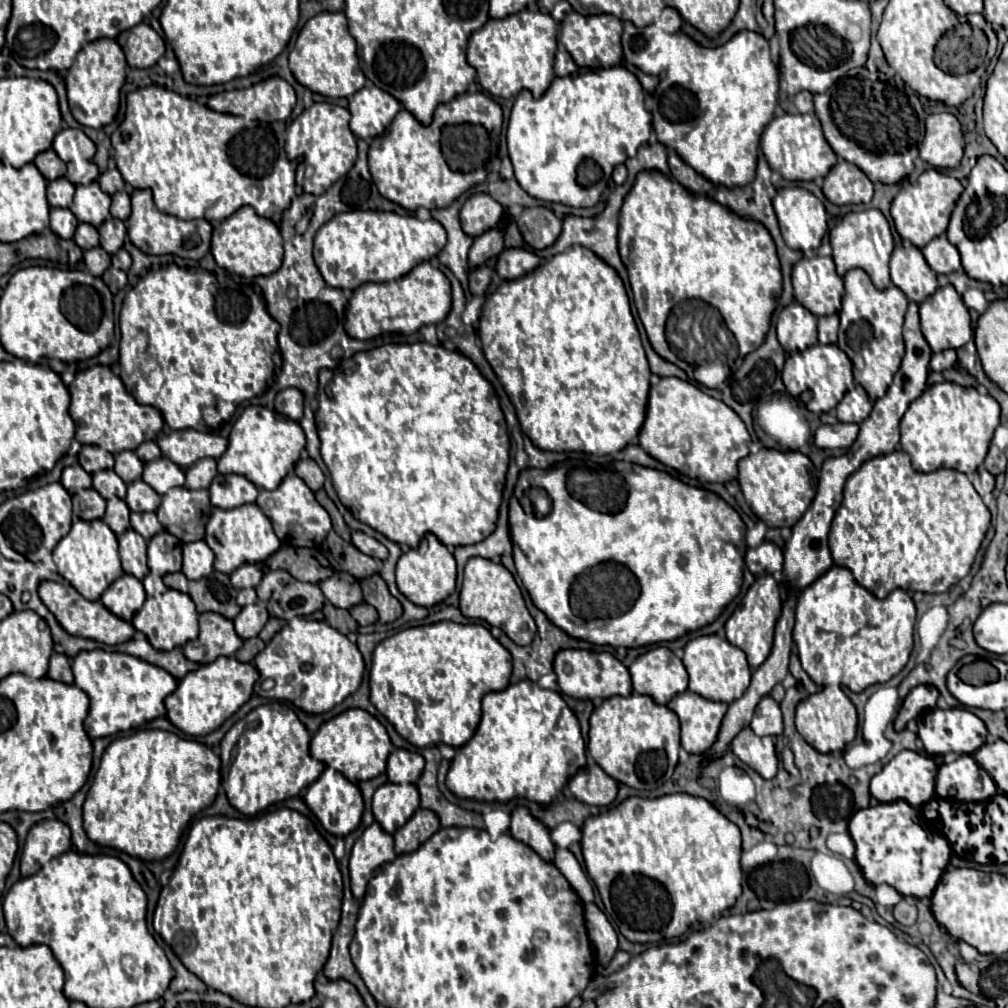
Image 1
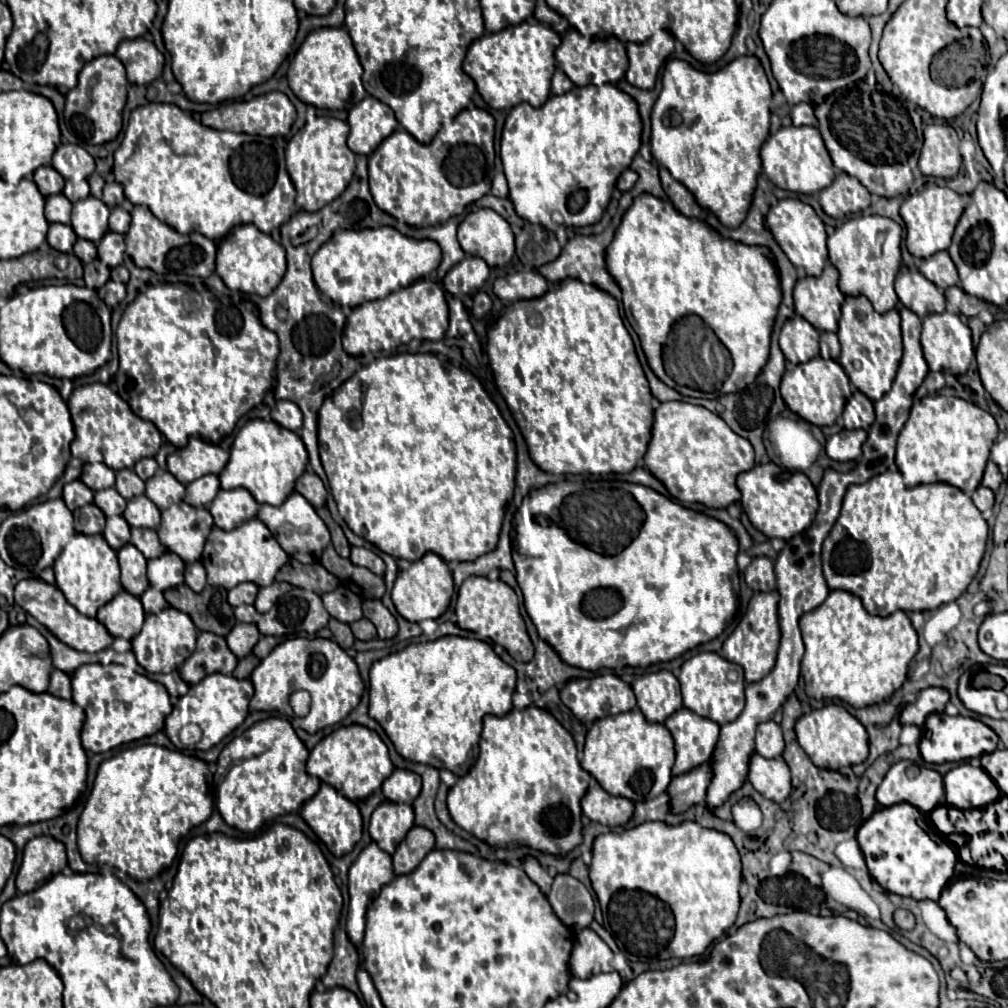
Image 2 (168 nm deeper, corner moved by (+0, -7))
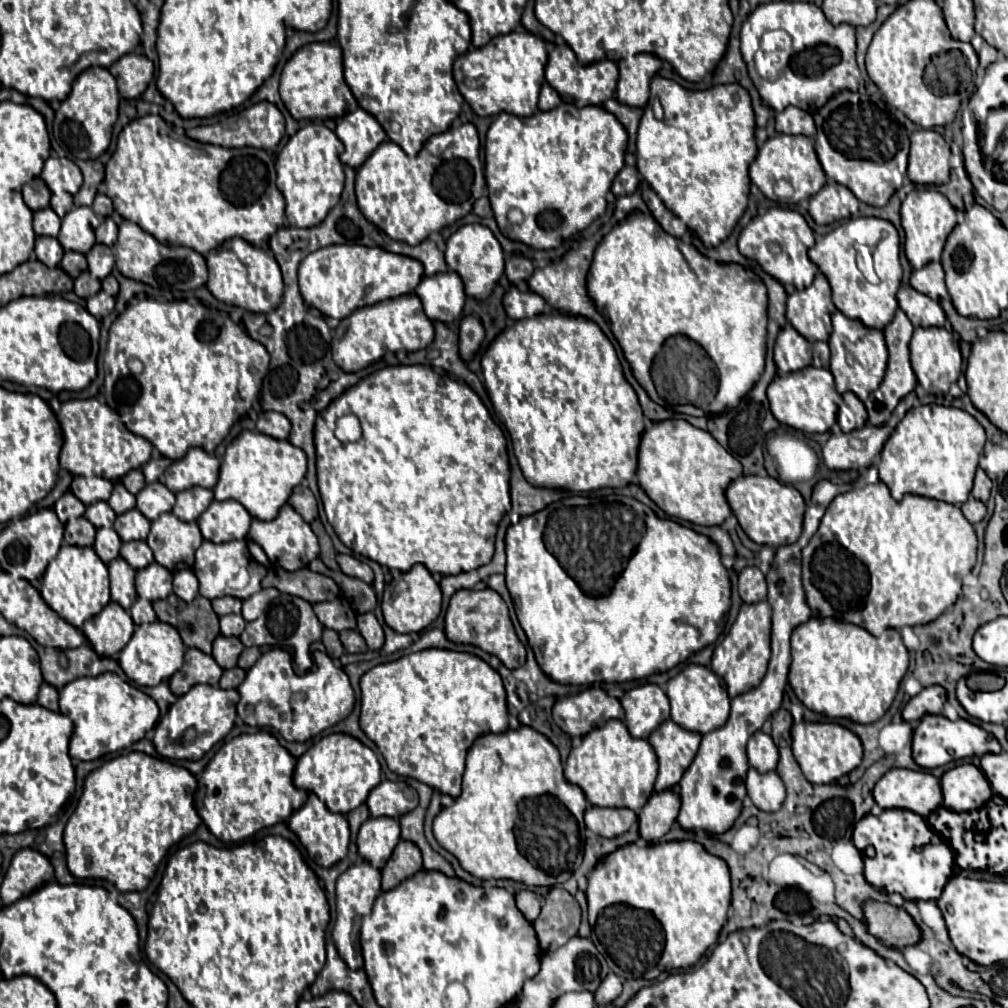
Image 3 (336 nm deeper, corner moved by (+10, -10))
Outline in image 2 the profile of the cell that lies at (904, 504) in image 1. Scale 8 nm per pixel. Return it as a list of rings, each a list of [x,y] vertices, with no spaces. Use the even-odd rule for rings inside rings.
[[[886,470],[864,484],[848,488],[840,516],[822,544],[822,568],[830,590],[846,590],[862,600],[872,616],[890,616],[896,610],[922,612],[954,602],[972,582],[986,552],[988,524],[970,496],[950,484],[920,484],[906,488],[898,470]]]

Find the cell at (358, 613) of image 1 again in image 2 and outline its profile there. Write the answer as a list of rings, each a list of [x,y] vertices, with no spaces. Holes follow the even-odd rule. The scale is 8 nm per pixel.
[[[366,618],[350,624],[350,628],[352,628],[352,632],[354,632],[354,636],[356,636],[358,640],[372,640],[372,638],[376,638],[376,628],[374,628],[374,624],[372,624],[370,620],[366,620]]]

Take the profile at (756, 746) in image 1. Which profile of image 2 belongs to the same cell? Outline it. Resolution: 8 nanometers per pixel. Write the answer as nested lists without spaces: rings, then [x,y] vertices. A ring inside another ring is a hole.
[[[754,754],[750,760],[750,772],[748,772],[750,784],[768,800],[774,800],[782,804],[790,796],[790,770],[784,762],[784,758],[762,758],[760,754]]]

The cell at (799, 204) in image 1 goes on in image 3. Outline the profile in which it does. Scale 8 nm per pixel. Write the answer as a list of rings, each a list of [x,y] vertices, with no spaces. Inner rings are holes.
[[[772,207],[764,215],[756,215],[742,229],[738,239],[738,249],[742,251],[742,255],[756,259],[762,265],[762,269],[774,275],[782,285],[790,285],[796,289],[808,287],[814,281],[814,275],[818,271],[818,267],[808,257],[808,249],[812,245],[814,245],[814,233],[806,223],[806,219],[800,213],[784,207]],[[772,243],[780,247],[780,253],[770,251]]]

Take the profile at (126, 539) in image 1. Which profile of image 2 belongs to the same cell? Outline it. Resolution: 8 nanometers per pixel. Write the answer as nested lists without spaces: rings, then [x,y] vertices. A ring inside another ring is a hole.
[[[126,544],[118,550],[118,560],[122,570],[122,588],[140,598],[142,592],[148,588],[146,558],[132,544]]]

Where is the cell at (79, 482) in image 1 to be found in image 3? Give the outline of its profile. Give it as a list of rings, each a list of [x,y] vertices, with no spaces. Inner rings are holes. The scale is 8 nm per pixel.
[[[66,491],[54,505],[54,511],[62,523],[66,523],[70,517],[84,515],[84,509],[86,509],[84,503],[72,491]]]

